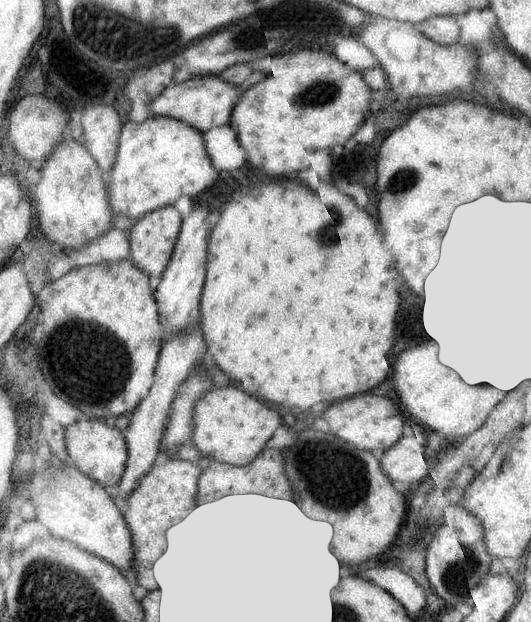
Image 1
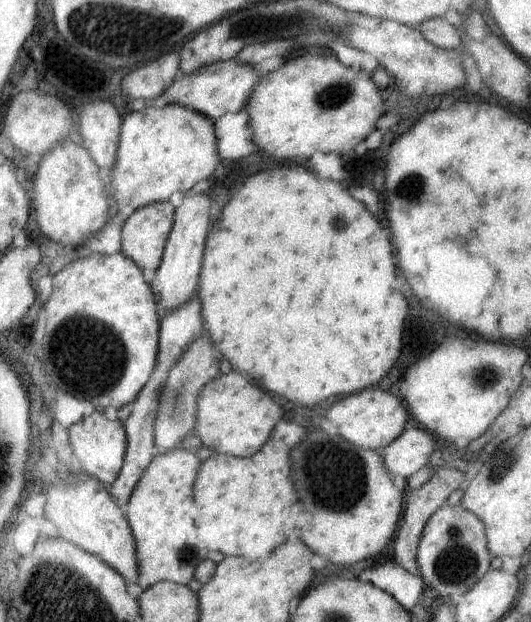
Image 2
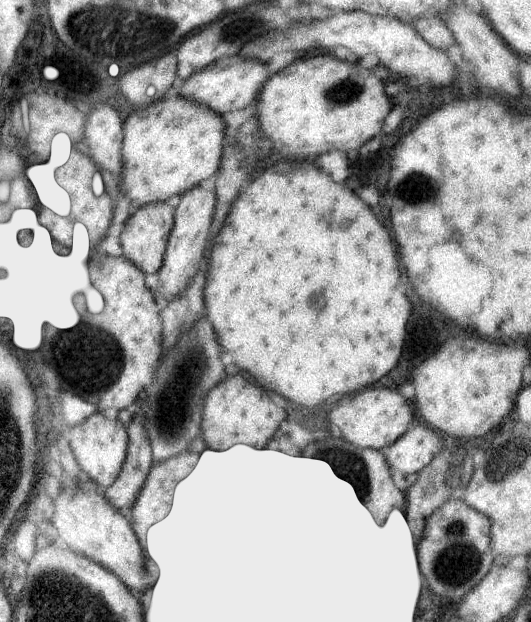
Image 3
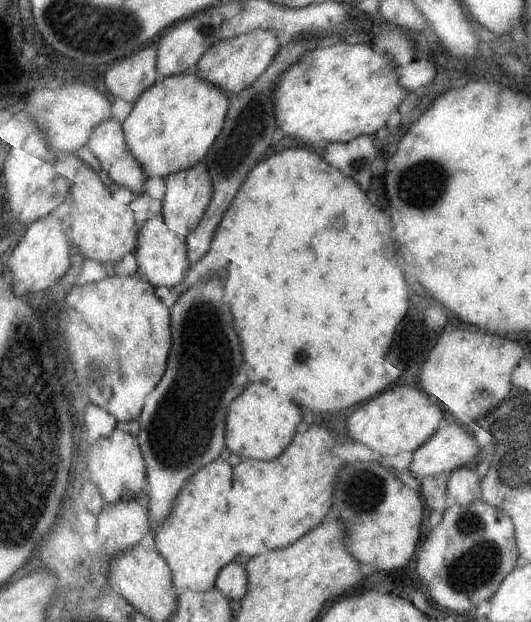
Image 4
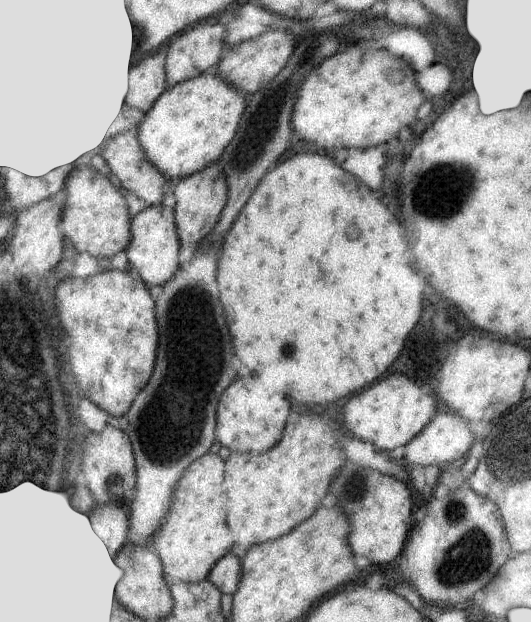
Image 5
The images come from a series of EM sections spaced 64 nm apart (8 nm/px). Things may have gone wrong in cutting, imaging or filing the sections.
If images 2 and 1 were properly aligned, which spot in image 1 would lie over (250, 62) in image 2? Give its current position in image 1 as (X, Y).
(242, 74)

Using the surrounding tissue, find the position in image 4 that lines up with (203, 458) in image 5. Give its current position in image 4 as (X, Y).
(214, 465)

